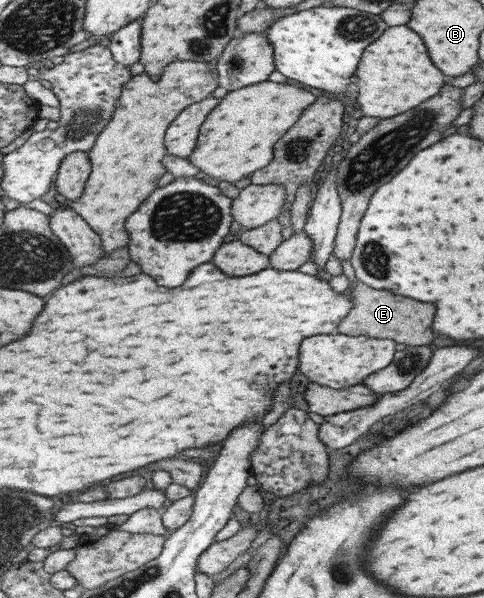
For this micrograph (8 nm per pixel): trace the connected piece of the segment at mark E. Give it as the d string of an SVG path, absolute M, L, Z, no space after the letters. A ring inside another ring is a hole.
M341 260L339 263L349 283L352 282L348 295L351 298L352 308L348 316L344 316L344 320L338 324L336 332L346 336L390 339L398 344L406 344L408 347L424 346L434 340L434 334L430 330L432 316L434 316L432 304L420 304L418 300L408 300L384 290L372 290L354 278L349 260Z

